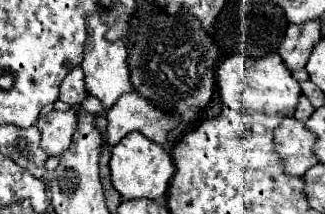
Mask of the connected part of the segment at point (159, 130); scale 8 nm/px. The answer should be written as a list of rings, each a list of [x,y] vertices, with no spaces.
[[[124,94],[120,100],[108,110],[108,144],[116,146],[126,134],[142,132],[146,138],[166,144],[168,132],[176,128],[176,116],[168,116],[168,112],[160,112],[160,108],[152,106],[142,96]]]

